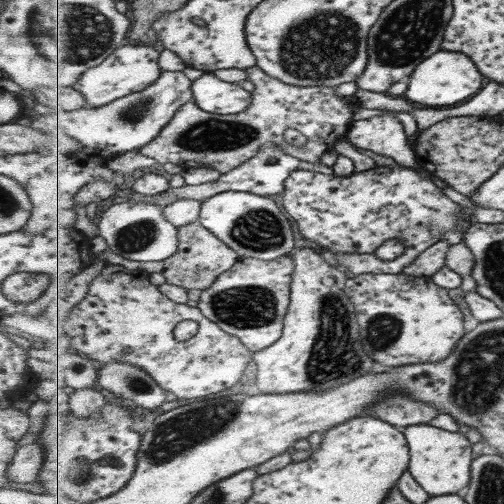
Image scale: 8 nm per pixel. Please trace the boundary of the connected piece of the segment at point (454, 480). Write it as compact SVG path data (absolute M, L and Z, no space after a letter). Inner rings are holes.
M415 424L403 429L409 441L411 462L409 471L415 480L427 490L431 496L445 496L445 494L462 494L471 484L473 446L467 434L449 432L443 428L436 428L429 424Z

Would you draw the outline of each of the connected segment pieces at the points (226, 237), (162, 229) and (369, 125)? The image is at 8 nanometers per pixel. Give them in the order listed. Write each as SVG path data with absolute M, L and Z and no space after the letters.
M229 191L205 199L199 218L205 228L233 248L240 258L276 260L291 254L291 250L295 248L295 236L287 215L283 214L275 200L267 196L252 192Z
M128 200L111 205L102 214L95 232L100 234L114 254L135 261L157 262L169 259L179 250L179 229L165 219L163 205Z
M375 116L354 123L349 141L355 147L391 157L399 166L417 166L416 152L409 147L407 132L397 116Z

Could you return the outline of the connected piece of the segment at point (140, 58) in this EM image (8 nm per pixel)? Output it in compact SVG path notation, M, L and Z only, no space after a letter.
M123 44L114 54L99 66L90 68L73 88L81 91L87 99L87 108L100 108L112 104L115 100L141 92L159 80L163 68L160 65L162 48L157 45Z

